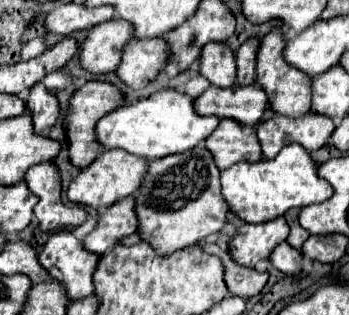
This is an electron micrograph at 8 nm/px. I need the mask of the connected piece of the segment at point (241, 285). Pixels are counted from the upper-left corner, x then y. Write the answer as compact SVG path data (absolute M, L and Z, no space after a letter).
M206 244L204 250L208 254L217 254L223 260L225 266L225 284L233 296L243 296L251 298L263 290L263 286L269 280L267 272L257 272L255 268L247 268L237 264L225 250L219 248L217 244Z

